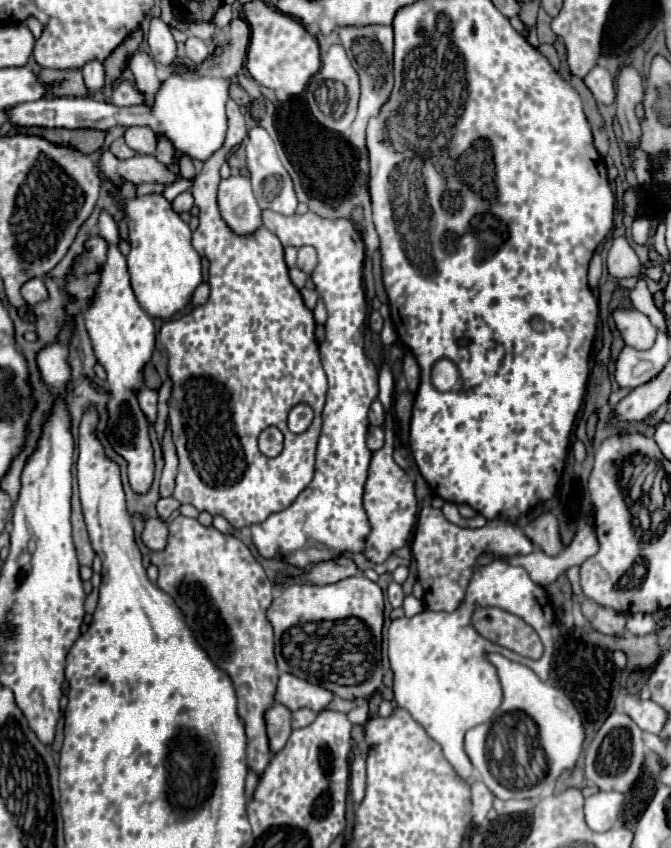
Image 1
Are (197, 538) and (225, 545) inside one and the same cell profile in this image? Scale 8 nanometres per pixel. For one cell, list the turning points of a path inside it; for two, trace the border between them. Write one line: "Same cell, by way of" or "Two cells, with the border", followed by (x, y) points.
Same cell, by way of (210, 544)

